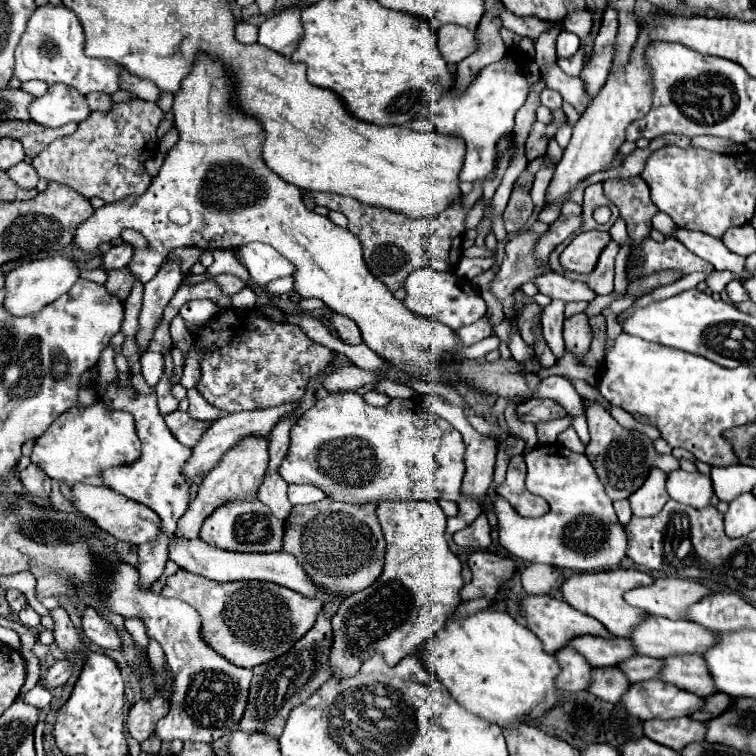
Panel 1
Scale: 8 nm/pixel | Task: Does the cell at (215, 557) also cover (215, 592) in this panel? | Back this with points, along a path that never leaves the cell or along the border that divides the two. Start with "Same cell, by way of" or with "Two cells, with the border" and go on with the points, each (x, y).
Two cells, with the border (181, 568), (214, 581), (258, 580), (277, 583), (282, 585), (282, 587), (295, 591)

